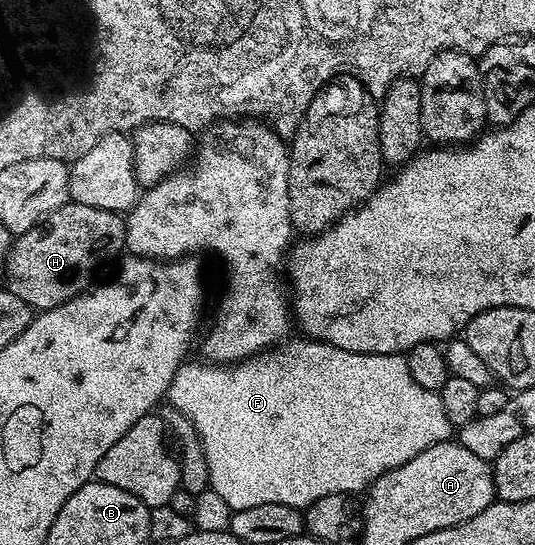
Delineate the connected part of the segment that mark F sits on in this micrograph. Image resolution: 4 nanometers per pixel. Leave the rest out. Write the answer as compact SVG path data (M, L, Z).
M289 338L269 350L227 365L217 365L211 361L201 361L202 363L185 361L178 369L178 373L174 373L174 381L170 381L167 402L172 402L169 403L171 410L182 413L187 426L197 431L209 466L208 486L226 501L231 512L250 509L254 505L290 505L306 509L314 501L330 497L330 493L343 495L352 495L357 493L356 491L364 493L384 471L394 469L398 465L406 465L406 461L418 457L418 453L422 453L427 447L432 447L435 443L447 443L453 438L454 428L443 412L439 394L423 388L415 381L410 373L408 360L403 354L367 355L338 349L320 339L299 338Z

